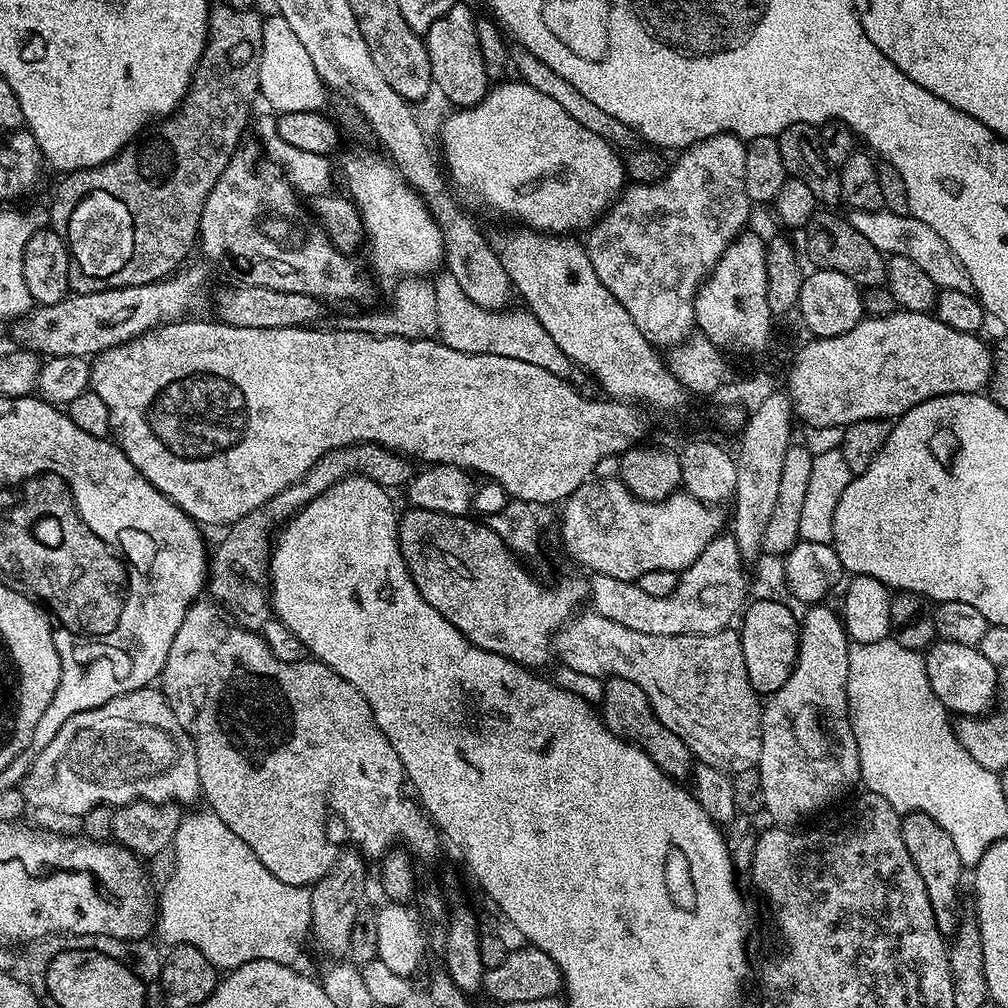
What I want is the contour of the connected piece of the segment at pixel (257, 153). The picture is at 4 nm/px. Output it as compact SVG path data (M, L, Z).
M248 142L241 143L218 182L214 182L214 190L210 190L200 215L199 251L204 251L205 258L216 264L229 264L244 279L241 281L245 285L290 290L290 294L306 294L325 302L333 300L336 304L366 299L372 292L372 284L366 277L356 276L353 257L333 244L307 207L300 208L301 197L288 183L283 171L272 162L260 164L262 152L257 145L256 148Z

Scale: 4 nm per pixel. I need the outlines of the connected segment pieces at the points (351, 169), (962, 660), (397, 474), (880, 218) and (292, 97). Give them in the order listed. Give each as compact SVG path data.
M383 155L380 156L366 161L365 164L348 164L344 168L344 184L348 187L348 190L346 190L347 195L356 203L356 208L360 211L360 223L362 225L363 235L366 237L366 248L368 244L368 260L372 263L372 268L378 275L385 276L386 279L392 280L391 282L399 281L405 276L427 277L429 274L432 274L428 272L434 271L438 266L441 267L444 259L444 238L440 233L440 228L437 226L436 220L433 218L431 212L428 211L428 206L424 203L423 196L404 180L404 175L396 169L395 164L389 162Z
M937 639L935 643L936 645L929 652L925 651L923 653L923 657L926 678L930 678L930 686L934 690L936 697L944 703L945 709L949 713L955 714L957 712L955 714L957 717L985 715L993 707L998 696L996 686L997 665L992 664L990 658L982 658L979 647L971 648L970 646L962 646L958 642L941 639Z
M379 444L335 448L322 458L318 458L318 462L314 462L314 466L310 466L310 470L306 470L306 474L302 474L298 482L286 486L286 490L278 490L278 494L274 494L270 502L227 525L225 532L228 533L225 534L224 541L214 548L210 558L206 592L241 628L249 633L256 632L259 628L266 627L268 616L270 620L273 615L270 603L270 561L274 529L287 524L297 512L301 512L307 504L314 502L318 494L330 490L330 486L334 486L339 480L355 475L370 478L375 484L389 490L403 489L412 481L414 464L409 457L394 452L391 448L381 448Z
M852 210L847 213L846 218L854 226L854 230L858 230L858 234L867 238L879 252L884 253L885 257L910 258L910 262L915 262L930 277L930 282L936 284L937 289L972 292L970 278L958 262L958 258L950 250L950 246L942 242L942 238L938 238L938 234L934 234L934 230L930 230L930 226L926 226L926 222L922 222L917 216L911 214L899 216L887 210L878 212Z
M272 14L264 20L262 30L262 62L260 63L260 96L272 108L277 108L277 113L286 112L318 112L325 106L324 92L326 85L323 78L314 70L314 62L310 62L310 54L306 54L306 46L298 39L298 34L294 34L290 22L282 18L279 14Z

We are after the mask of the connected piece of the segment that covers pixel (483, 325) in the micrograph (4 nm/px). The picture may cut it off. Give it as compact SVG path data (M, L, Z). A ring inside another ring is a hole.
M447 272L435 279L435 298L438 313L438 338L452 350L466 354L497 354L498 357L518 358L519 361L542 366L558 377L569 377L573 364L558 348L558 344L546 333L545 327L527 310L508 312L482 308L471 302L458 284L457 279Z

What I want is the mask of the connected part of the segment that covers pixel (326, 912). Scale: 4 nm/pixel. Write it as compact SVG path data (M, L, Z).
M341 851L331 870L316 884L311 885L312 901L310 902L310 910L312 911L312 926L310 936L311 939L316 939L317 946L326 955L332 956L328 958L344 958L348 956L350 930L354 930L354 918L358 918L358 914L362 910L360 899L364 896L364 863L366 863L365 857L359 851Z

